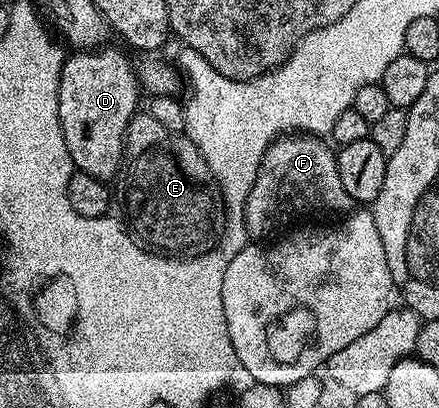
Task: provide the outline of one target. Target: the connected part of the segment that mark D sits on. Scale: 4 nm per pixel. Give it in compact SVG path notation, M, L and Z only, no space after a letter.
M112 45L98 49L79 49L63 60L59 77L59 120L69 149L69 157L75 171L83 171L89 177L111 181L120 174L123 165L123 144L127 141L127 126L137 113L135 107L141 96L141 84L136 68L131 68L131 59L126 50L118 51Z

